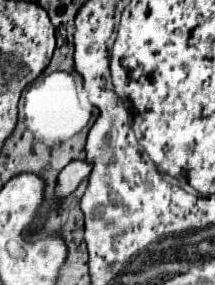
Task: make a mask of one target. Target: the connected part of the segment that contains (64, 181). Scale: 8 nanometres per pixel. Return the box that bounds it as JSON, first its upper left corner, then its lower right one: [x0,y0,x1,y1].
[56,158,92,198]

